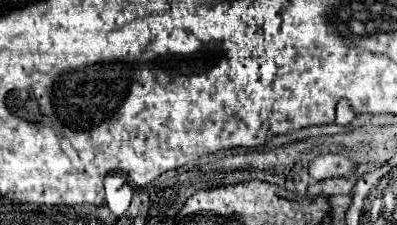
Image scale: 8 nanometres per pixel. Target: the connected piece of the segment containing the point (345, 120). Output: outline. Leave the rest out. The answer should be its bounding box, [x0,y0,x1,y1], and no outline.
[335,103,353,125]

